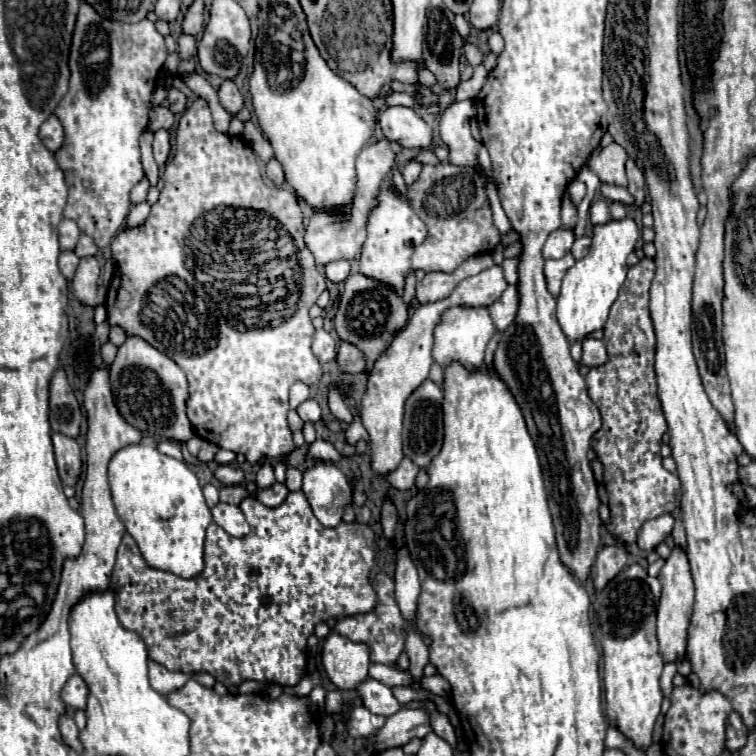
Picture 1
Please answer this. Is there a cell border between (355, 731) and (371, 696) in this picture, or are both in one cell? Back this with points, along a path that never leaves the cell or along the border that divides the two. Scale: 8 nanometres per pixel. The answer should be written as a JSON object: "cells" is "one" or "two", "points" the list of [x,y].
{"cells":"two","points":[[359,703],[363,704],[363,706],[366,707],[366,709],[369,709],[372,713],[387,718]]}

